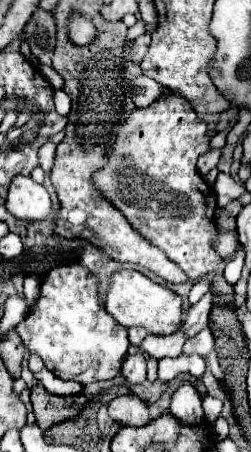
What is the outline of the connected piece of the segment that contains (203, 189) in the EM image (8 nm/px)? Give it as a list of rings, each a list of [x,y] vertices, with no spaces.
[[[169,92],[169,94],[165,94],[163,98],[159,98],[155,104],[151,104],[149,108],[137,108],[137,110],[133,110],[127,118],[123,118],[123,122],[119,124],[119,130],[117,130],[115,150],[113,150],[113,154],[111,154],[109,164],[105,166],[105,170],[99,170],[99,172],[93,176],[95,186],[99,186],[99,190],[107,194],[107,198],[113,202],[113,206],[117,206],[117,208],[125,214],[125,218],[129,218],[129,222],[133,222],[133,228],[139,230],[139,232],[141,232],[145,238],[149,238],[153,244],[157,244],[157,246],[167,254],[167,258],[173,260],[193,282],[205,278],[205,276],[211,274],[211,272],[215,272],[217,266],[223,262],[223,258],[217,254],[217,250],[215,250],[215,246],[213,246],[213,244],[215,244],[215,238],[217,238],[217,226],[215,226],[217,196],[215,196],[215,190],[199,176],[199,170],[197,170],[197,158],[199,158],[203,152],[207,152],[207,150],[209,150],[207,124],[197,118],[197,114],[193,112],[193,108],[191,108],[179,94]]]

